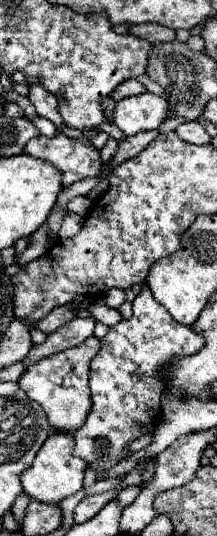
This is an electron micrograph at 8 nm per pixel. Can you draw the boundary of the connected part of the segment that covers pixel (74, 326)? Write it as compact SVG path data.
M73 318L71 322L63 324L53 334L49 334L43 344L33 346L29 350L27 358L23 360L25 368L33 366L41 358L47 358L51 354L63 352L63 350L67 350L71 346L77 346L77 344L85 342L93 334L93 328L95 328L95 318Z

